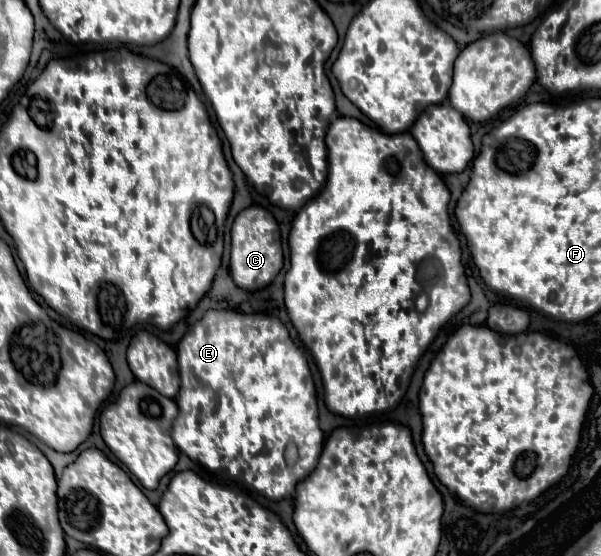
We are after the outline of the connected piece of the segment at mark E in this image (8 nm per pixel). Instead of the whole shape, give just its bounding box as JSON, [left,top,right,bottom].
[171,309,323,501]

